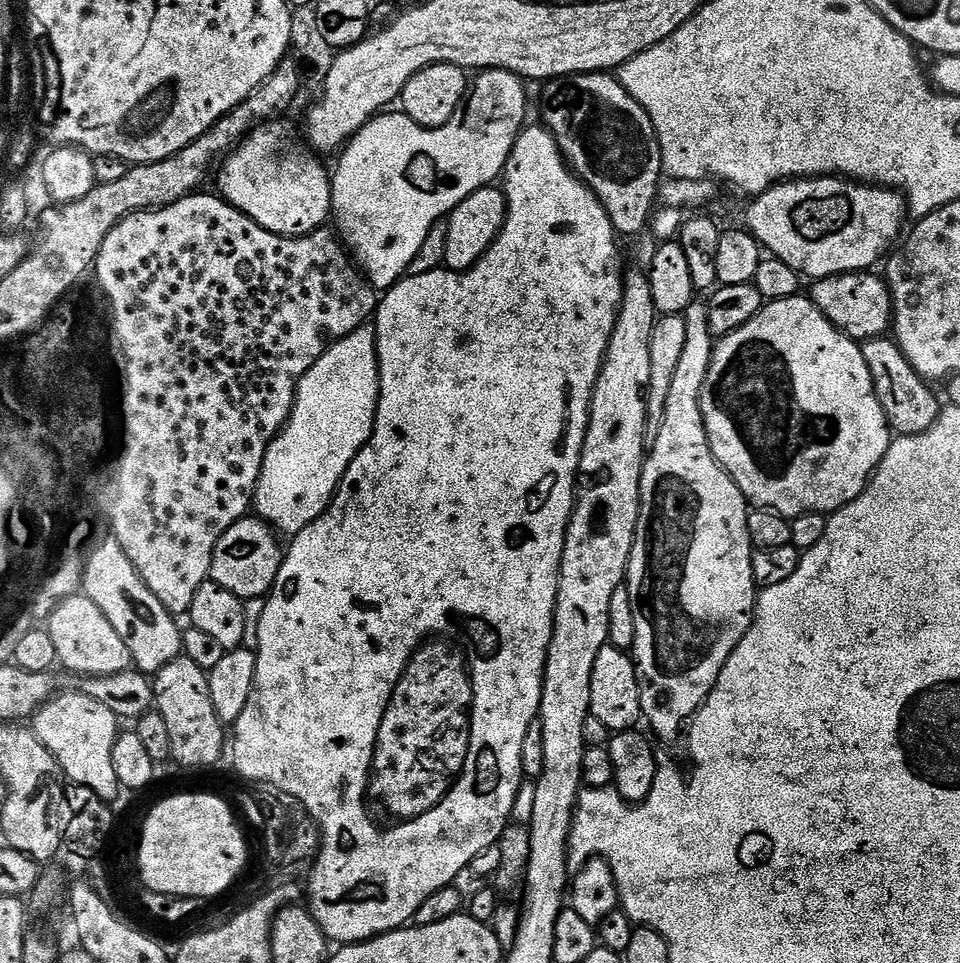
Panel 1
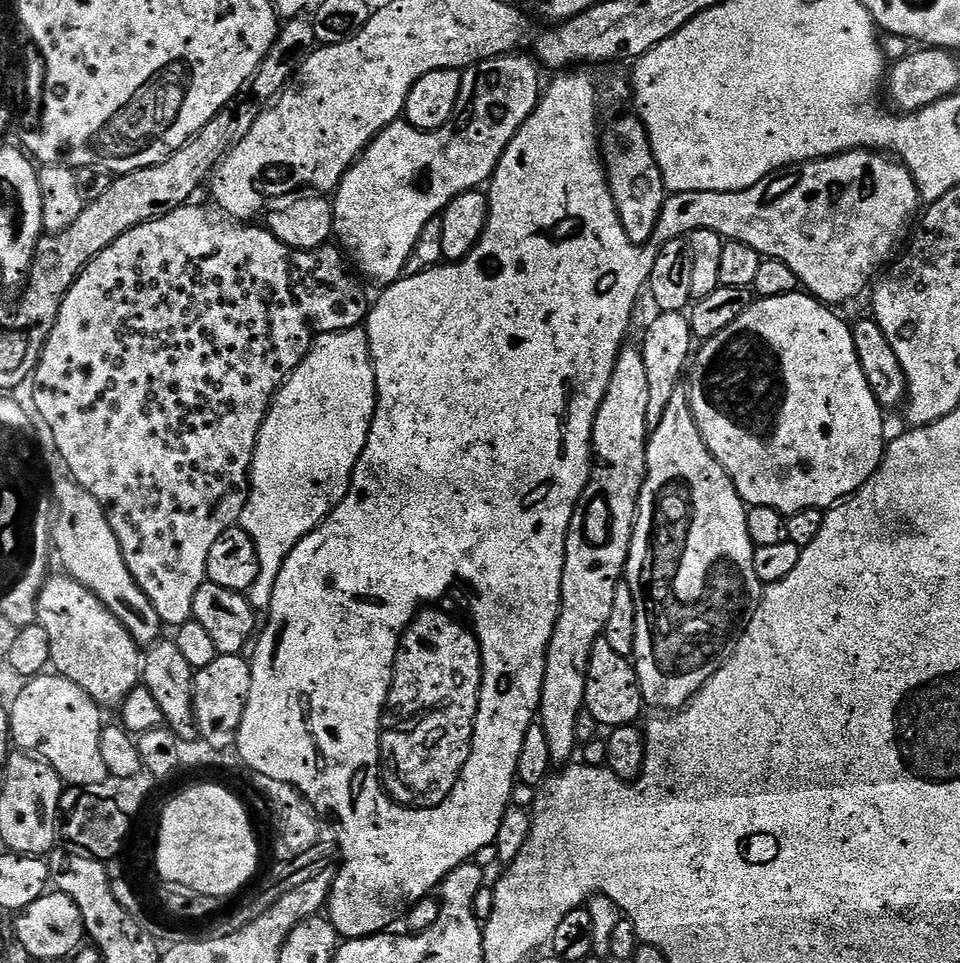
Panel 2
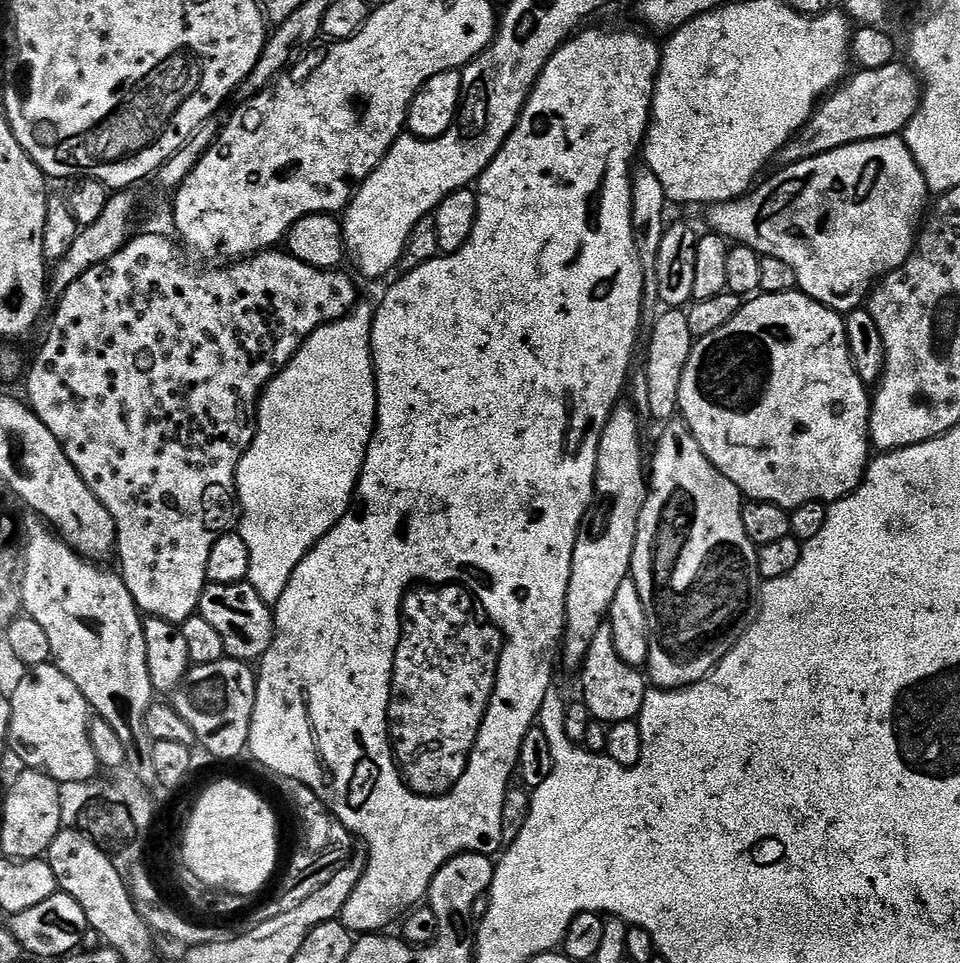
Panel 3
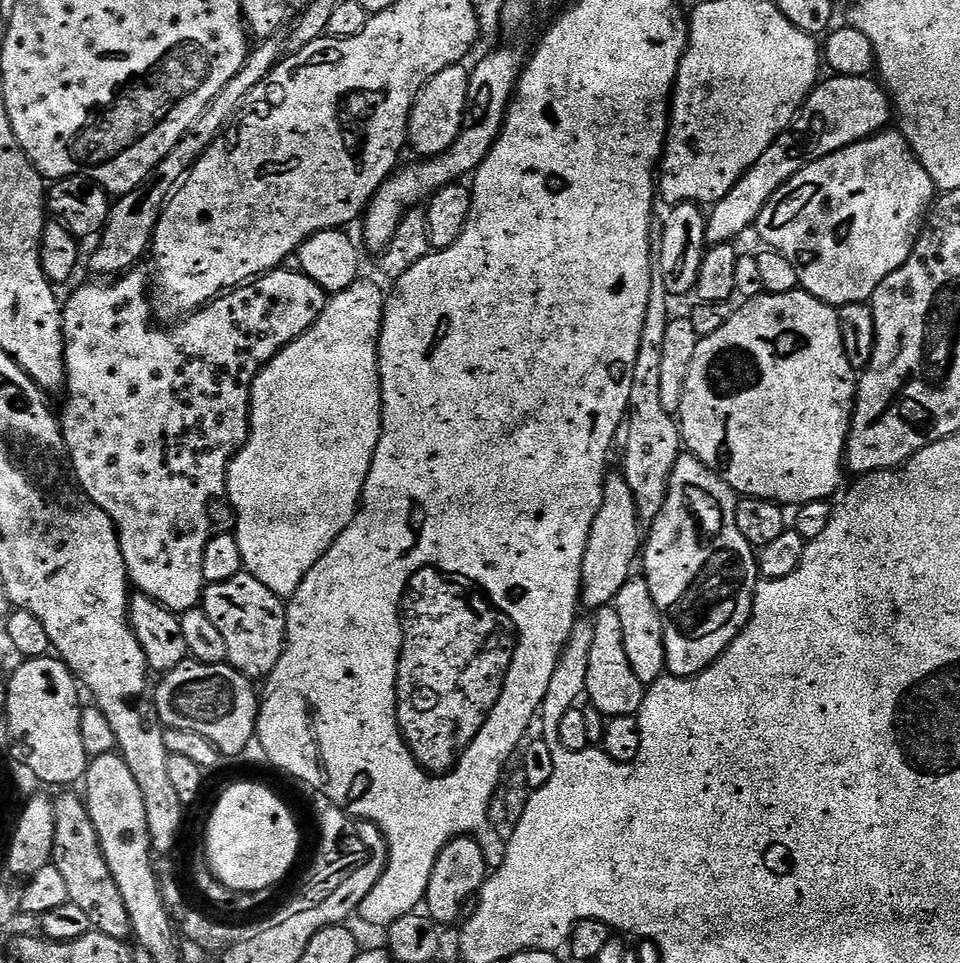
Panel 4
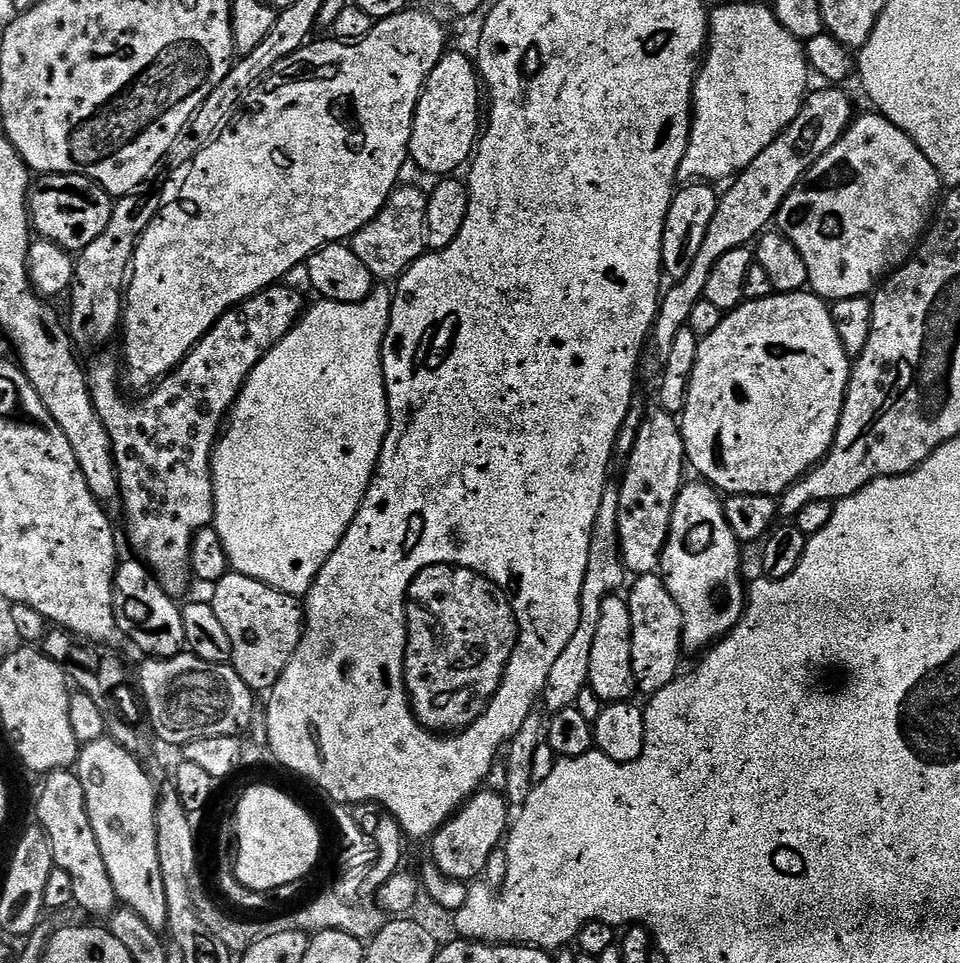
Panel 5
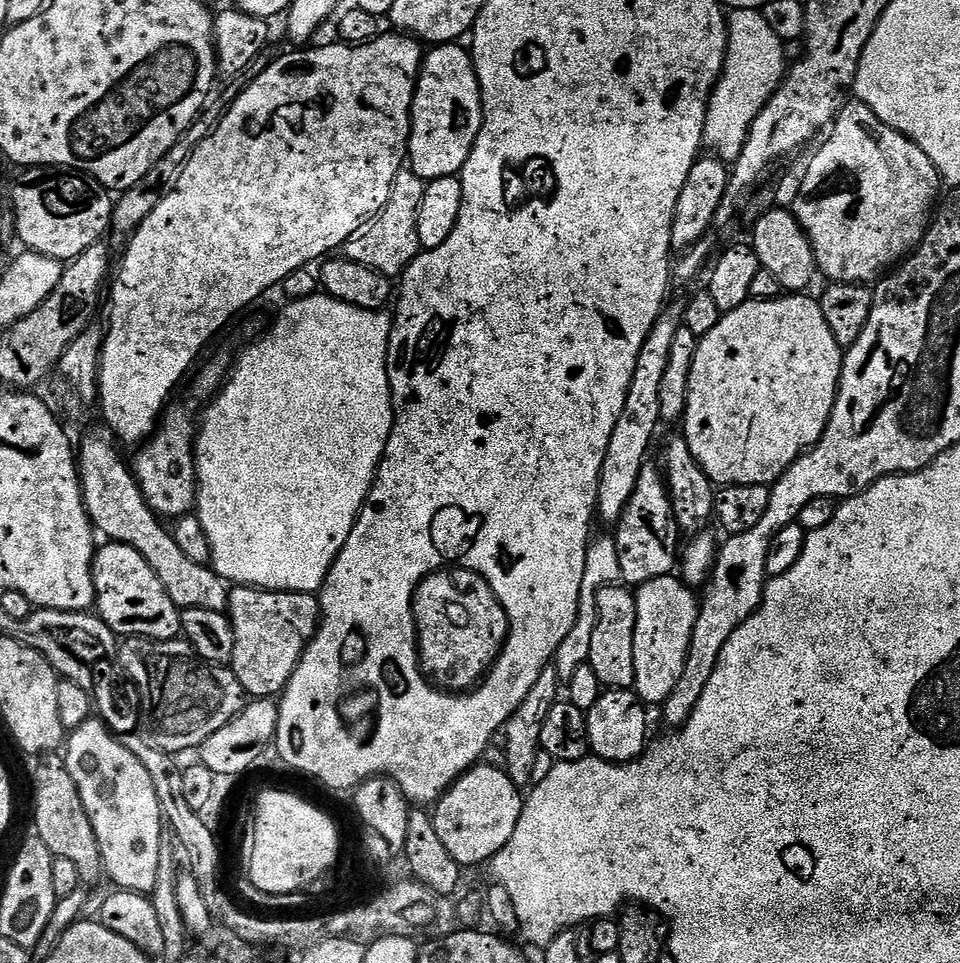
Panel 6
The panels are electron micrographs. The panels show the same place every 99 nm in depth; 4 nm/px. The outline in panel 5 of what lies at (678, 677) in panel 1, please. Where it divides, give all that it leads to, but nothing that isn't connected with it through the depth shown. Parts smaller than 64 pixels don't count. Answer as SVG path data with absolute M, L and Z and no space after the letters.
M707 482L699 483L685 483L677 494L672 528L660 562L663 582L684 616L684 648L692 652L699 648L707 649L727 636L743 616L746 607L746 583L740 577L741 541L737 540L734 530L730 530L726 522L721 493Z

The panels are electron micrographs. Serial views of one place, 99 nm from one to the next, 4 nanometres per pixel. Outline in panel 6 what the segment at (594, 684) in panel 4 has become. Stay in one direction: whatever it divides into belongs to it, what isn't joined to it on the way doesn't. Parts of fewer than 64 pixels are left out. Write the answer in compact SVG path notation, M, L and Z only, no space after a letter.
M605 586L596 596L596 625L590 638L587 667L594 670L596 679L608 690L632 690L636 687L634 674L634 626L636 625L636 597L627 587Z

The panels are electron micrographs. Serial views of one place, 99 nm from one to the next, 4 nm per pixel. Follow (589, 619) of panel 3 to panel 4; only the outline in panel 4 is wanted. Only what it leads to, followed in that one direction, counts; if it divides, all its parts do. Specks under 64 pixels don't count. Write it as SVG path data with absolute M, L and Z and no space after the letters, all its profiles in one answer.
M605 475L602 506L598 510L598 518L594 518L594 526L586 542L586 554L582 558L580 599L583 607L585 609L588 607L589 610L609 607L615 601L618 590L622 590L628 577L633 575L632 563L635 560L637 563L641 552L642 521L635 508L630 486L627 485L623 475Z

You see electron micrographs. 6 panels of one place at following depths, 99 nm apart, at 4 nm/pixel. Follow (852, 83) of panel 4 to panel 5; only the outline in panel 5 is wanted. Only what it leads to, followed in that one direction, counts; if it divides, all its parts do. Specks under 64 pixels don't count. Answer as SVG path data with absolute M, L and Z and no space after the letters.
M824 86L821 92L809 91L800 113L795 116L778 138L750 162L739 176L735 177L722 192L716 207L714 218L706 230L706 238L702 238L702 250L698 250L698 258L694 258L694 266L686 273L686 278L675 281L672 289L665 291L660 298L660 310L656 314L656 322L650 333L651 347L656 347L660 358L670 354L670 346L674 346L674 338L688 327L690 310L699 300L705 299L706 278L710 270L726 254L735 248L751 245L769 227L771 220L780 215L784 199L800 182L800 177L814 166L822 154L826 154L840 140L845 128L852 123L854 111L848 96L836 86Z

